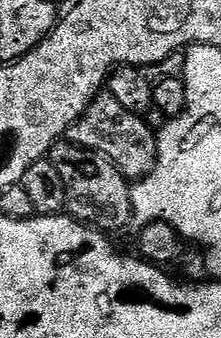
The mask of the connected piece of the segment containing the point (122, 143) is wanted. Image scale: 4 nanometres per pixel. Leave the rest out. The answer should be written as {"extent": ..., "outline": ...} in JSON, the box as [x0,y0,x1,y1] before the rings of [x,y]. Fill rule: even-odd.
{"extent":[66,92,157,180],"outline":[[[101,92],[86,108],[84,115],[68,129],[66,138],[82,148],[106,156],[124,173],[125,178],[139,180],[148,175],[156,163],[156,136],[157,131],[151,130],[141,115],[126,112],[114,96]]]}

